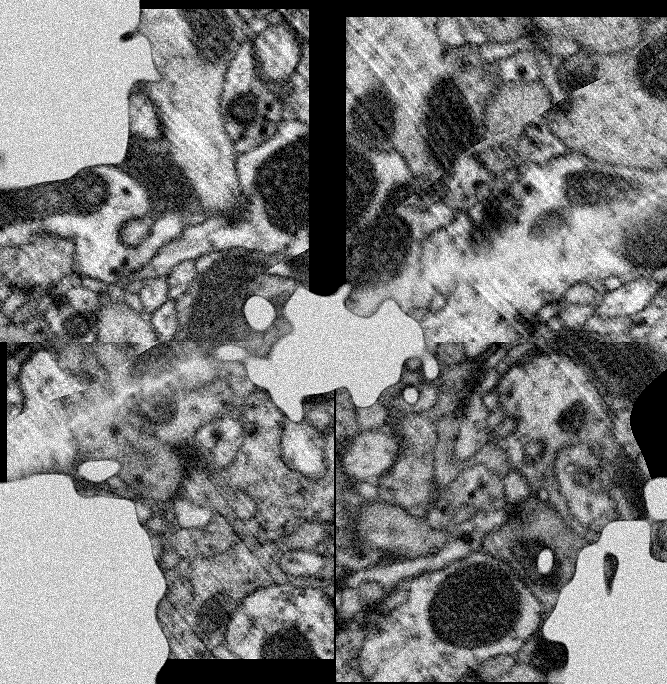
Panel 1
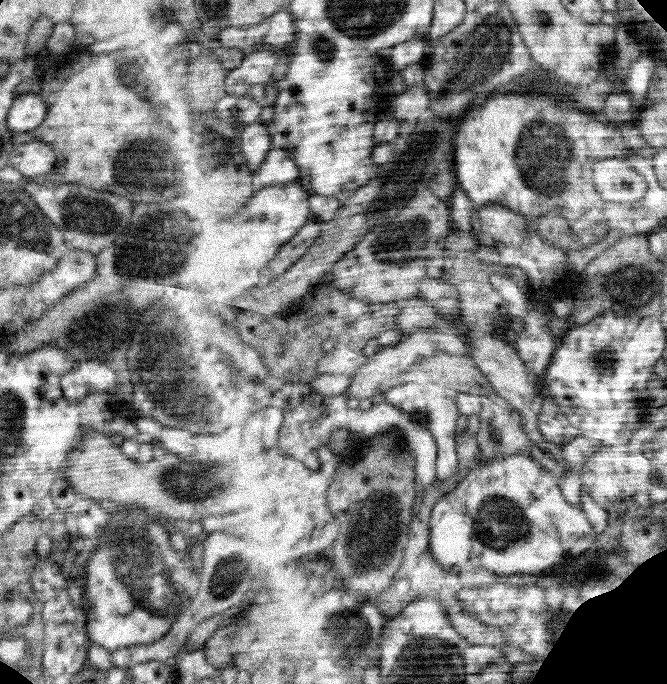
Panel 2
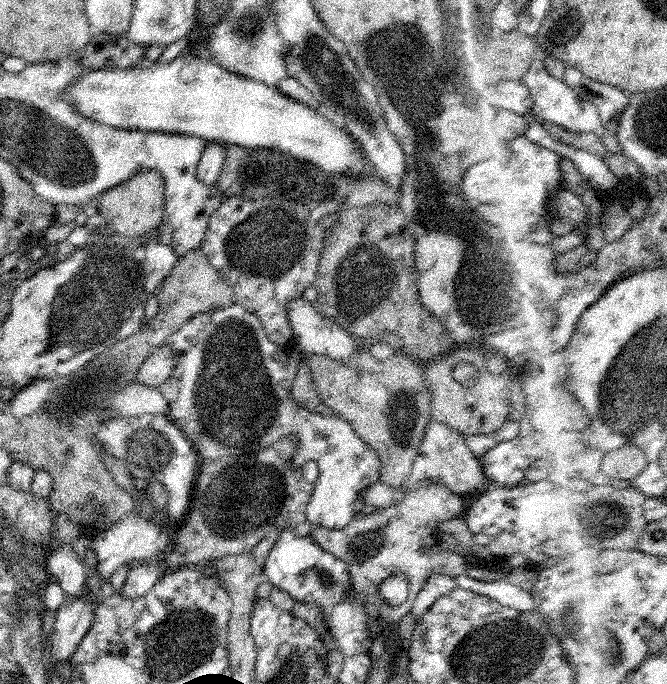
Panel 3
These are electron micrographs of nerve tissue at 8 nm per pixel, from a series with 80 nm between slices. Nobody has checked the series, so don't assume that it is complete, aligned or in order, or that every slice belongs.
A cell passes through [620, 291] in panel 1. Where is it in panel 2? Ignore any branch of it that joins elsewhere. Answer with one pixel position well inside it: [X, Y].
[449, 11]

